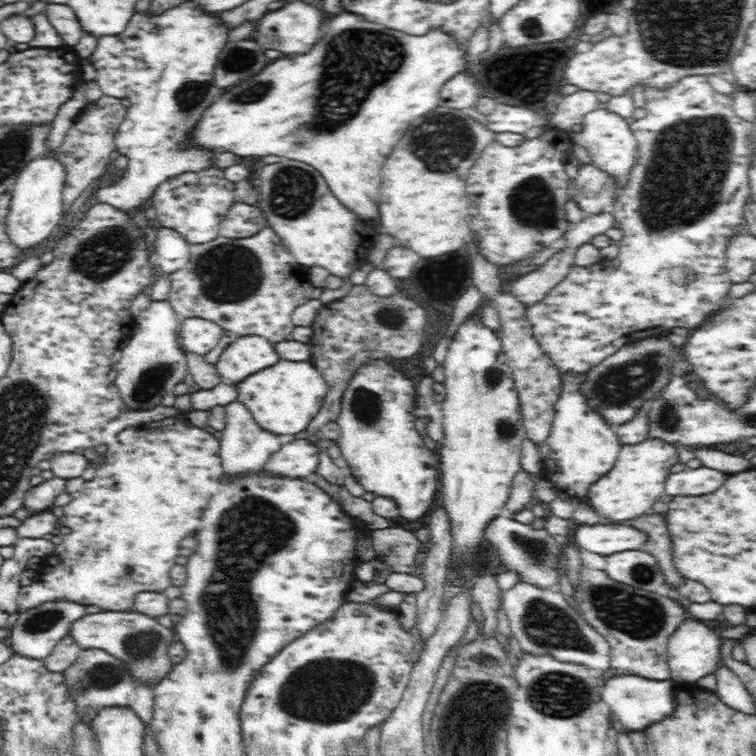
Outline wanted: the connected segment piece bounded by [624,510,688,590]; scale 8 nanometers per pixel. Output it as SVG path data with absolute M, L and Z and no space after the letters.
M652 512L630 518L630 521L624 521L624 524L636 527L636 529L646 533L646 543L641 550L652 555L661 567L665 584L668 587L680 590L680 586L686 584L686 577L675 568L673 564L673 538L670 537L669 530L666 529L666 514Z

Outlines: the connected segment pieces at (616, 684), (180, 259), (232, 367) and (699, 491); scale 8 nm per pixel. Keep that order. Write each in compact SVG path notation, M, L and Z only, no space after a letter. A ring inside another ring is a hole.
M618 675L604 684L604 702L608 704L608 710L614 712L620 724L624 724L629 732L633 730L645 730L656 722L662 722L664 718L670 718L674 714L677 702L674 701L674 690L678 686L672 686L670 680L660 682L660 680L648 680L648 678L638 678L634 675Z
M162 228L154 240L154 252L151 252L151 260L158 266L160 273L170 274L186 266L190 260L192 247L182 234L170 228Z
M254 335L239 337L231 342L220 354L215 367L220 377L238 384L280 360L268 339Z
M700 466L671 474L665 482L665 493L673 497L682 495L698 496L711 493L710 490L719 488L720 482L726 480L726 474L714 468Z

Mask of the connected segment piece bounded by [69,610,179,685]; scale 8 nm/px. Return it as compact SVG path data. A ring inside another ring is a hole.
M91 610L86 616L78 618L70 626L70 633L74 641L81 647L81 649L102 649L111 656L119 658L125 668L129 670L129 674L137 678L139 682L147 682L147 684L154 685L160 682L173 666L173 662L168 657L167 650L174 643L179 642L178 636L175 634L173 628L162 626L155 617L144 615L135 611L113 612Z

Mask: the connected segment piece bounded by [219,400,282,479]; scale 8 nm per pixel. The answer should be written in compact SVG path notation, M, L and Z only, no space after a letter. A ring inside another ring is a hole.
M239 400L225 406L226 426L219 440L219 453L224 466L223 474L228 479L234 479L238 470L262 470L266 460L282 446L280 435L264 430L258 426L250 410Z

